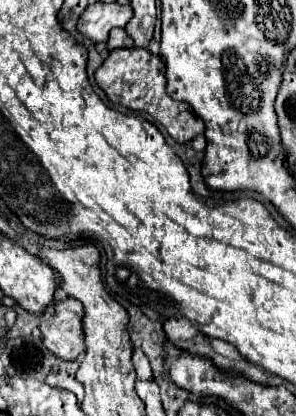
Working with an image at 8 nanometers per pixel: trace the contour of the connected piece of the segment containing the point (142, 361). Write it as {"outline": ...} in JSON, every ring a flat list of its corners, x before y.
{"outline":[[135,348,135,352,133,352,133,364,135,364,135,370,137,370,137,378,141,378,141,380,151,380,153,378,149,360,139,348]]}

